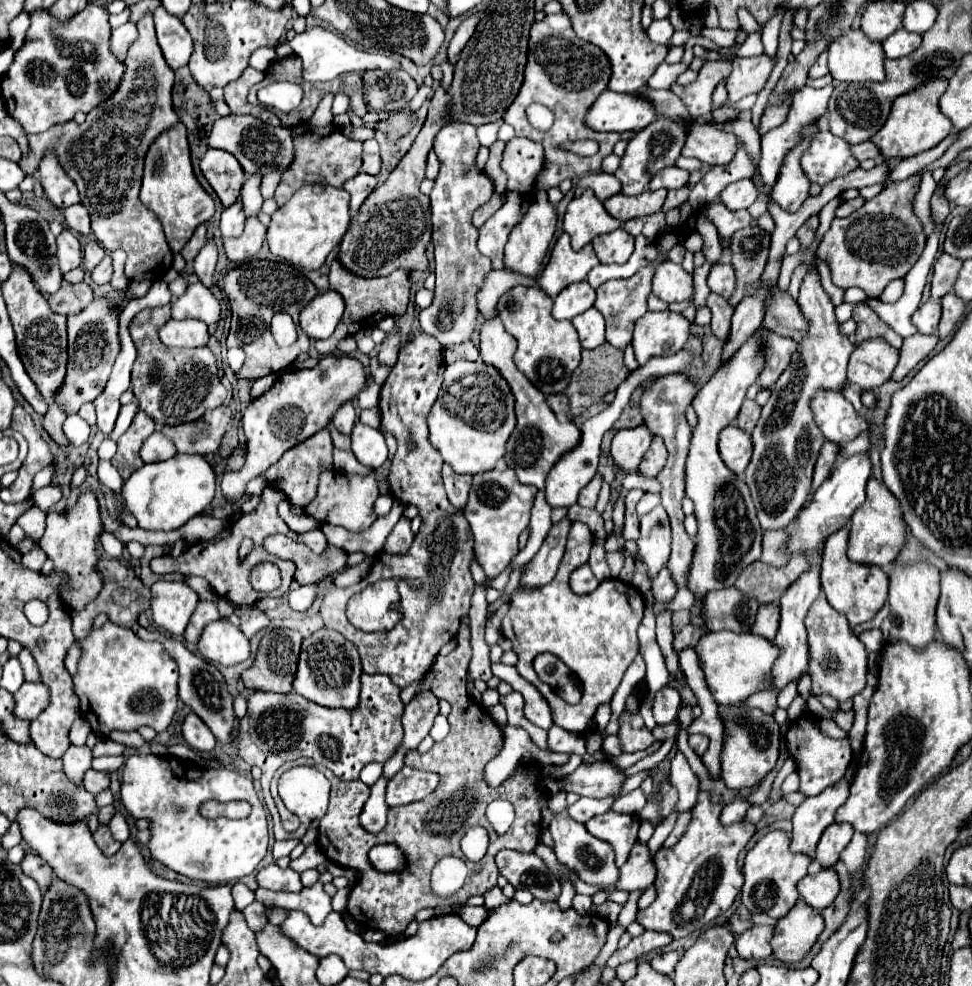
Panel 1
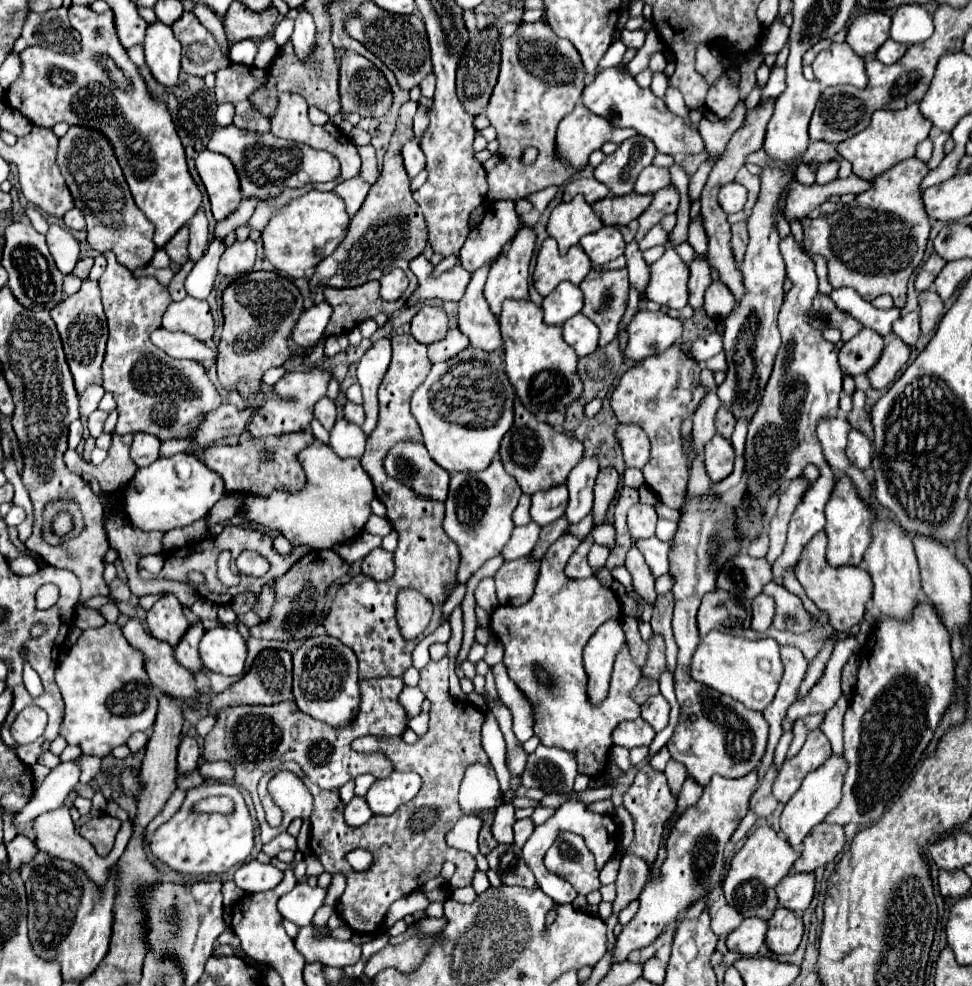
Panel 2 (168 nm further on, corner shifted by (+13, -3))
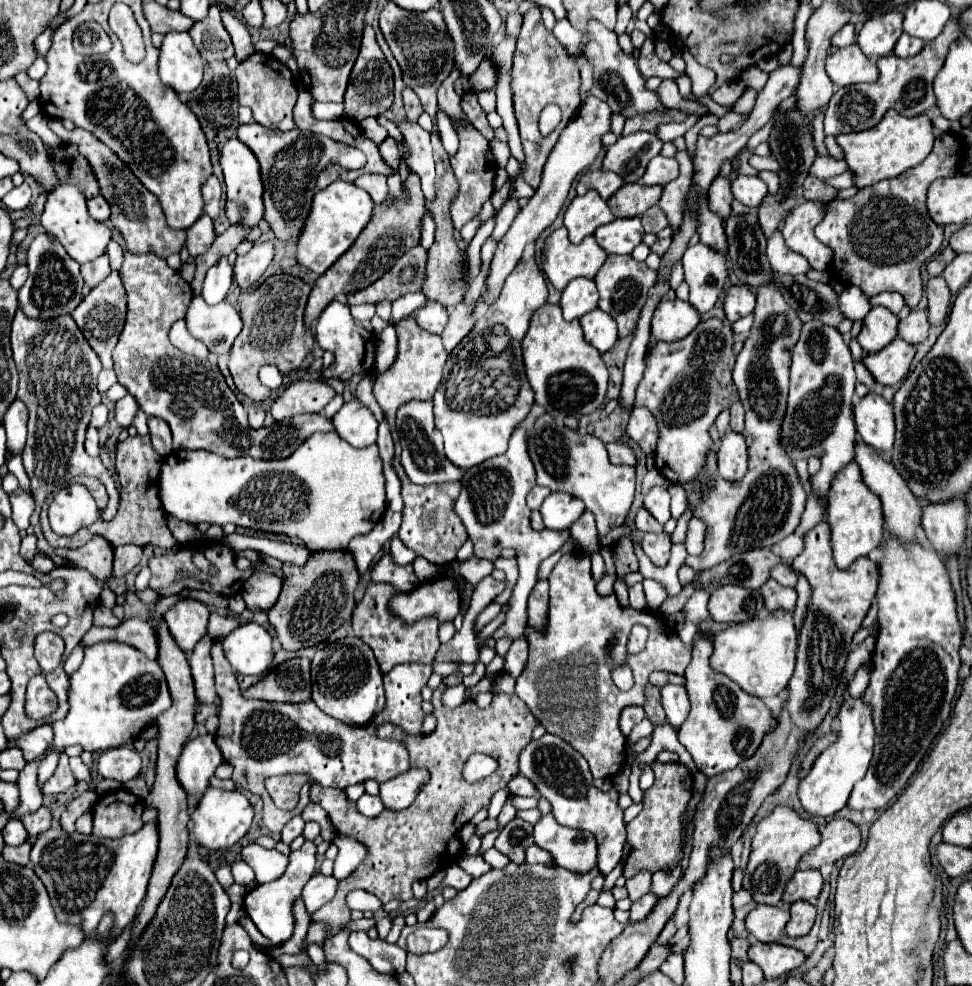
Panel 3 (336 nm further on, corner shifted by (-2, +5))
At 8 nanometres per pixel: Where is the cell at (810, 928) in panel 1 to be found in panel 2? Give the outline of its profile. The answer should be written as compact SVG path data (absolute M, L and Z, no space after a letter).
M776 908L774 916L768 920L766 944L774 954L792 954L802 940L802 916L792 910Z

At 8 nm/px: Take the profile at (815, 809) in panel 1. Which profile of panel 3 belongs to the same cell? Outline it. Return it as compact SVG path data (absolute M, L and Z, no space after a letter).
M847 696L847 700L839 710L837 732L839 732L839 740L815 760L807 778L799 782L801 806L811 816L827 818L837 814L841 808L845 808L853 786L865 776L871 762L875 730L871 724L871 710L867 708L867 704L863 704L863 700Z

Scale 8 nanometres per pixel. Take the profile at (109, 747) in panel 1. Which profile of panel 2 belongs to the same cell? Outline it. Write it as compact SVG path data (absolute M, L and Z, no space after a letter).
M64 762L56 766L44 784L32 794L32 800L16 816L16 824L28 822L48 810L56 810L64 804L68 794L74 790L80 778L80 768L76 762Z

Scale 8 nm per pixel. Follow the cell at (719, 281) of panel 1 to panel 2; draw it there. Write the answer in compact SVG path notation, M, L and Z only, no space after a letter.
M714 282L706 290L704 310L706 310L706 316L710 316L712 320L724 320L724 318L728 318L728 314L734 308L734 304L736 304L736 300L734 300L734 296L732 296L732 292L728 290L726 284Z

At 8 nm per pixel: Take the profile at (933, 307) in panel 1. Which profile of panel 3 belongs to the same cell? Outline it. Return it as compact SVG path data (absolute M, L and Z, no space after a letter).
M913 308L911 314L899 322L899 338L909 344L921 344L929 336L929 318L925 310Z

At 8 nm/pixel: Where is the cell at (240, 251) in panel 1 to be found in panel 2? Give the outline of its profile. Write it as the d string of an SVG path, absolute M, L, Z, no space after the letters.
M248 238L246 242L234 242L220 258L220 274L224 278L238 278L252 272L256 262L256 244Z

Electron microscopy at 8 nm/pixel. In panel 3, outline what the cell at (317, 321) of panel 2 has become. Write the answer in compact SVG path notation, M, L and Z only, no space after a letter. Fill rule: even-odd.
M333 300L319 316L317 326L315 326L315 338L317 344L323 350L331 350L335 352L335 360L333 364L323 370L323 378L339 378L339 380L349 380L353 374L361 374L371 370L373 366L373 342L369 342L369 356L365 356L365 338L363 338L363 328L353 320L353 316L349 314L349 306L341 304L337 300ZM373 354L373 356L371 356Z

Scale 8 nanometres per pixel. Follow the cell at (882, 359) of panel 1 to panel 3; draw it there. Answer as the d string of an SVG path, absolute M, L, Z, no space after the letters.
M875 306L865 316L857 342L861 344L865 354L875 354L883 350L889 342L893 342L893 338L897 336L897 324L899 318L891 310L883 306Z

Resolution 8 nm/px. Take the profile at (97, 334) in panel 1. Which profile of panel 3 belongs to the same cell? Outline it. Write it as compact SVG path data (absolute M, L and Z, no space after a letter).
M111 272L103 282L99 282L79 304L79 308L75 308L71 312L73 320L77 322L77 326L81 328L83 336L87 338L89 346L95 348L95 354L99 356L103 368L113 368L113 360L111 360L111 352L117 346L117 340L121 336L123 324L125 324L125 288L121 284L121 278L117 272Z

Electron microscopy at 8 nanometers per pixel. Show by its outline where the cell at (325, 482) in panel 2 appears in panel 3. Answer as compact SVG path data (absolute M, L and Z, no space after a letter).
M335 430L327 432L327 434L313 434L311 438L307 438L287 460L251 460L251 458L221 458L215 456L207 450L175 450L171 452L171 456L167 456L161 464L161 474L159 474L159 500L163 510L169 516L175 516L177 520L189 522L189 524L199 524L199 522L209 522L209 524L227 524L233 522L237 526L245 526L245 528L253 528L253 530L265 530L265 532L277 532L277 534L287 534L295 540L299 540L301 544L305 544L309 550L317 552L317 550L345 550L349 540L359 536L359 534L367 534L371 532L371 528L381 520L387 502L385 502L385 476L383 476L383 462L379 464L379 452L373 446L367 448L353 448L351 444L347 444Z

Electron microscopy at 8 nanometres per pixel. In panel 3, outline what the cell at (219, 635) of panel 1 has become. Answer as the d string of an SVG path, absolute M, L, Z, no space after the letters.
M255 622L241 624L223 640L223 652L235 672L239 674L265 674L273 660L271 636Z

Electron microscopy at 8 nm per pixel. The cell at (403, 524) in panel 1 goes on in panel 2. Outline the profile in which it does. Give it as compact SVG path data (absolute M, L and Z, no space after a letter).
M384 548L372 550L364 560L362 560L362 572L364 576L374 578L376 582L390 580L394 574L394 554L386 552Z

